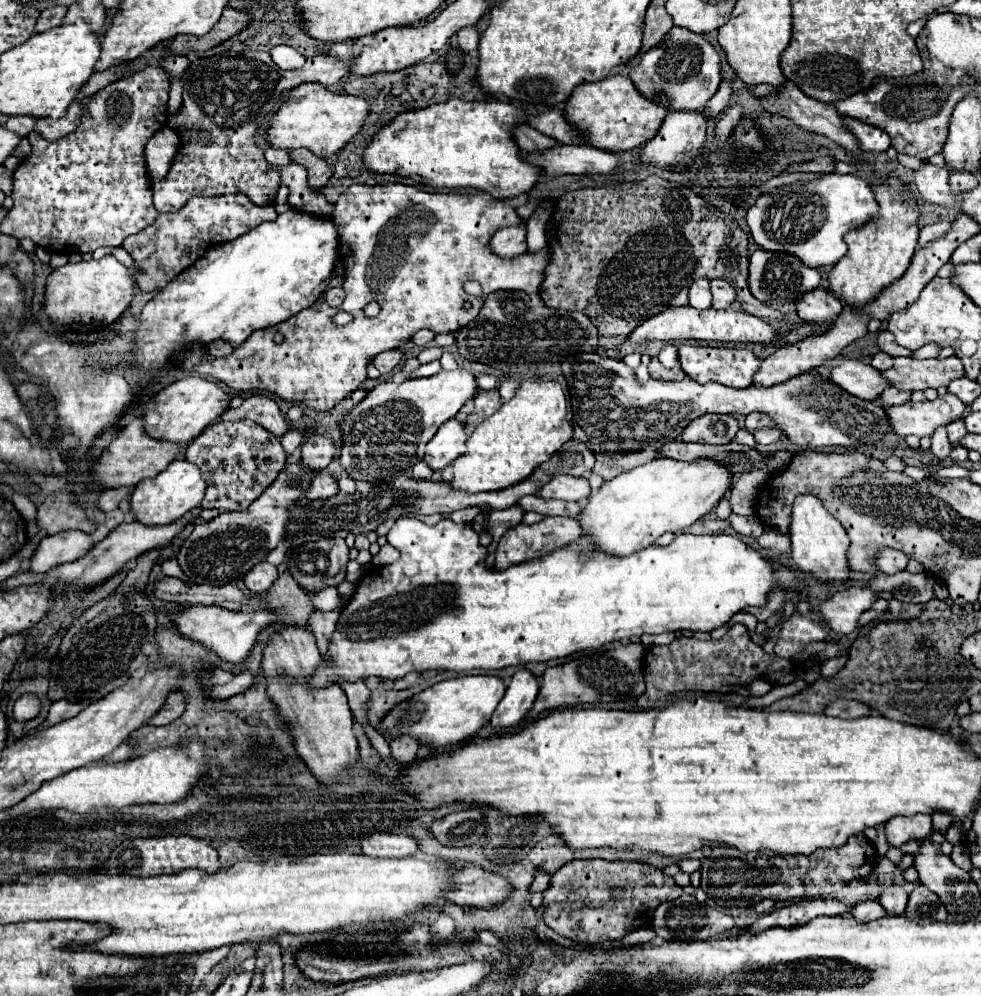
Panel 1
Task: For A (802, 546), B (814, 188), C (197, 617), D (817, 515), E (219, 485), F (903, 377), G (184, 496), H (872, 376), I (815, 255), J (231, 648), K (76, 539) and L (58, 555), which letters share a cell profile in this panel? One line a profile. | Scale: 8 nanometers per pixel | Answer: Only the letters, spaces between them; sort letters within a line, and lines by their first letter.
A D
B I
C J
E
F
G
H
K L

